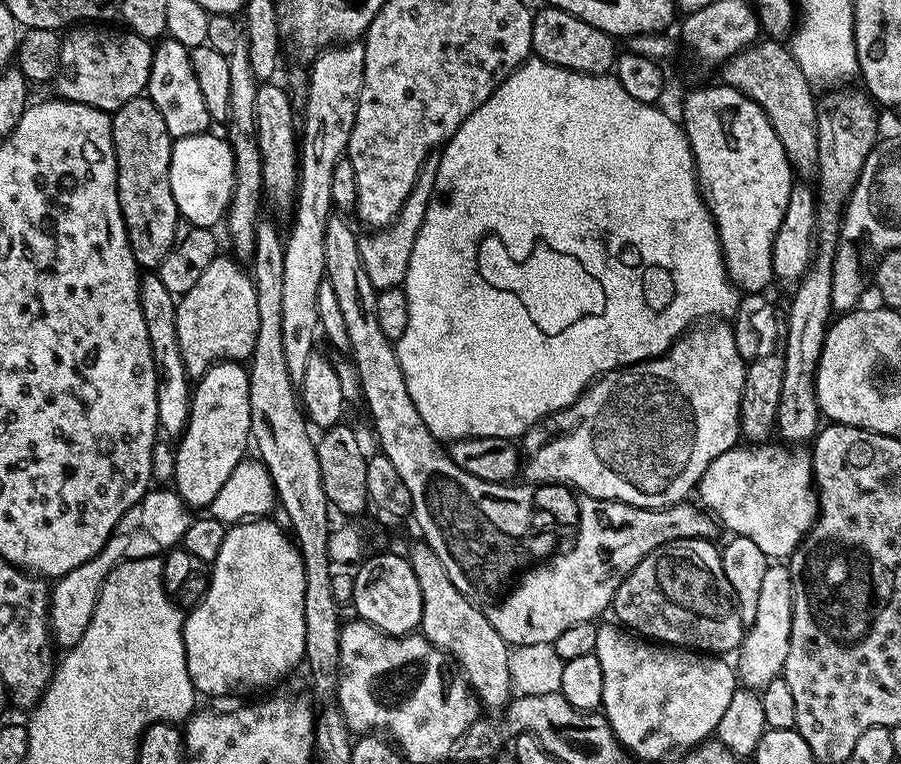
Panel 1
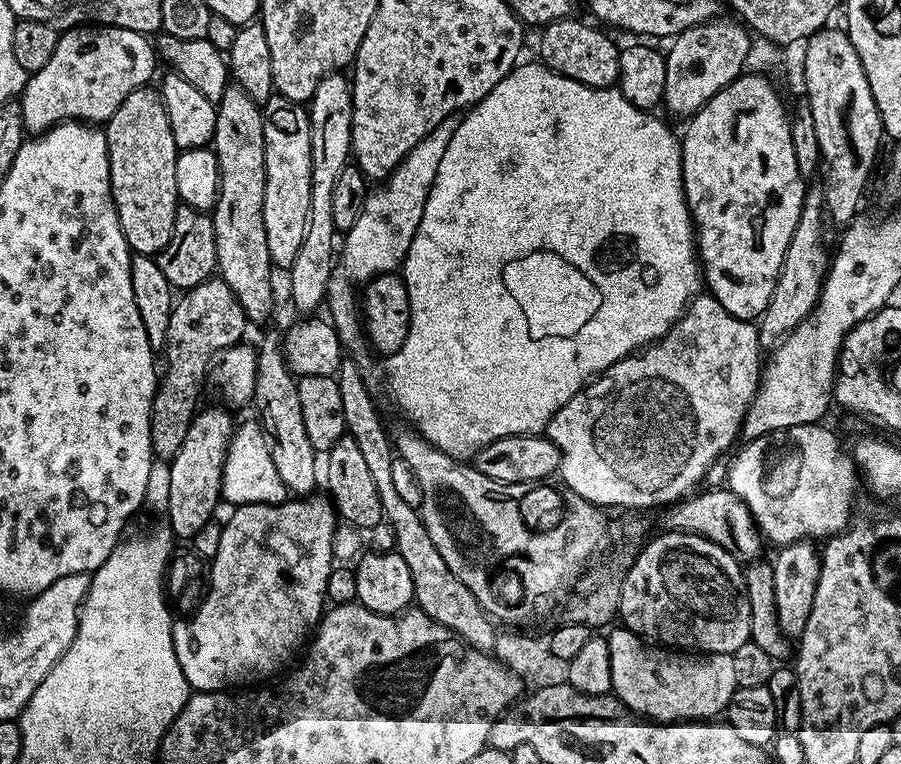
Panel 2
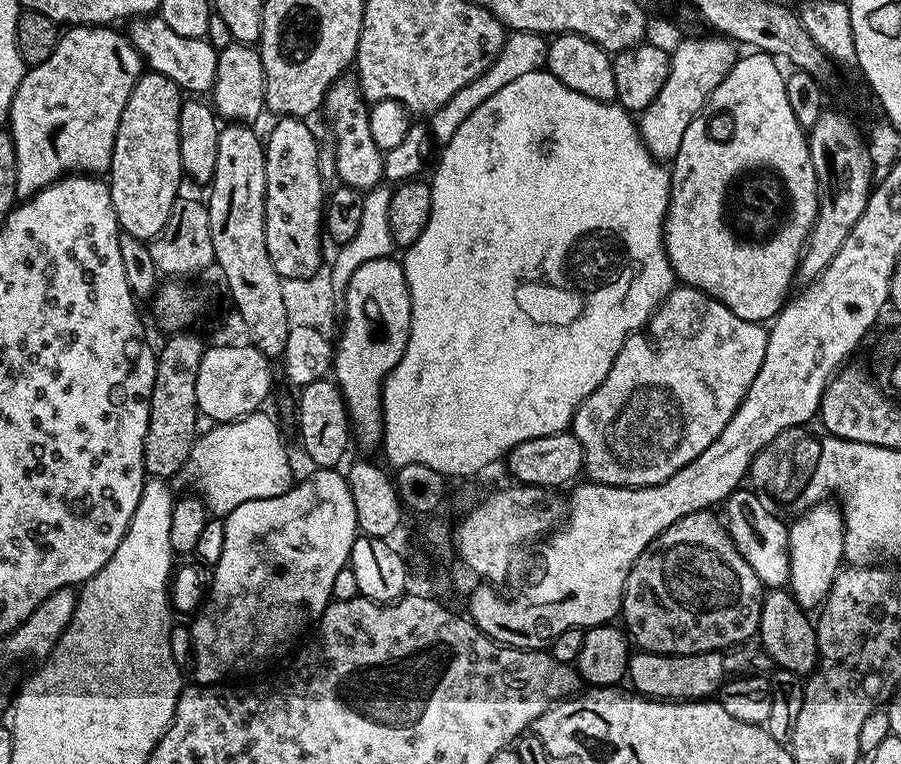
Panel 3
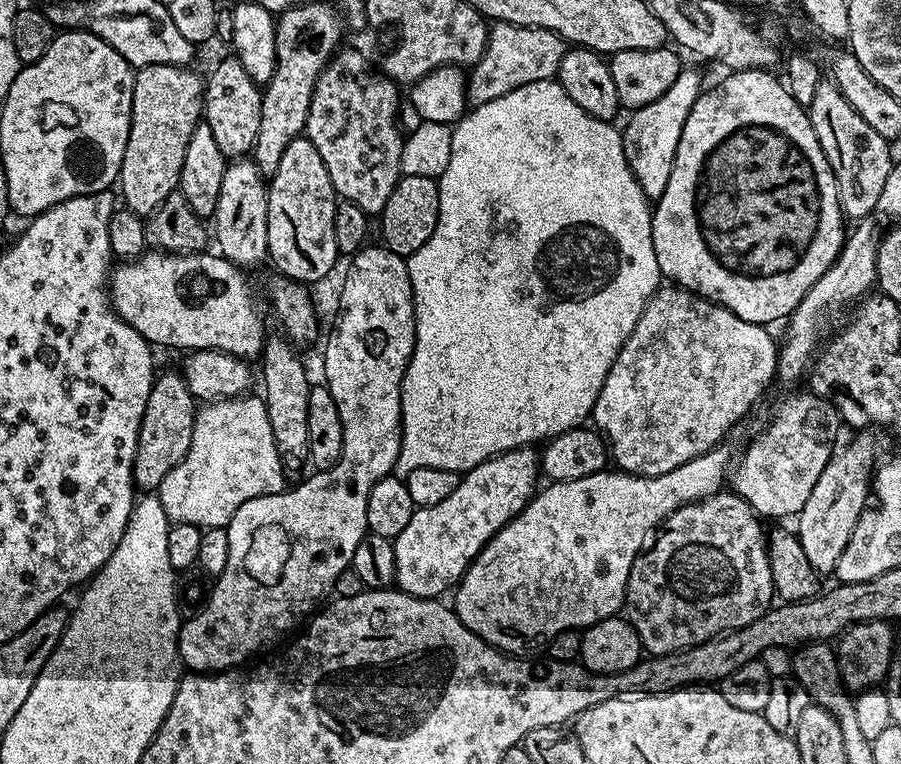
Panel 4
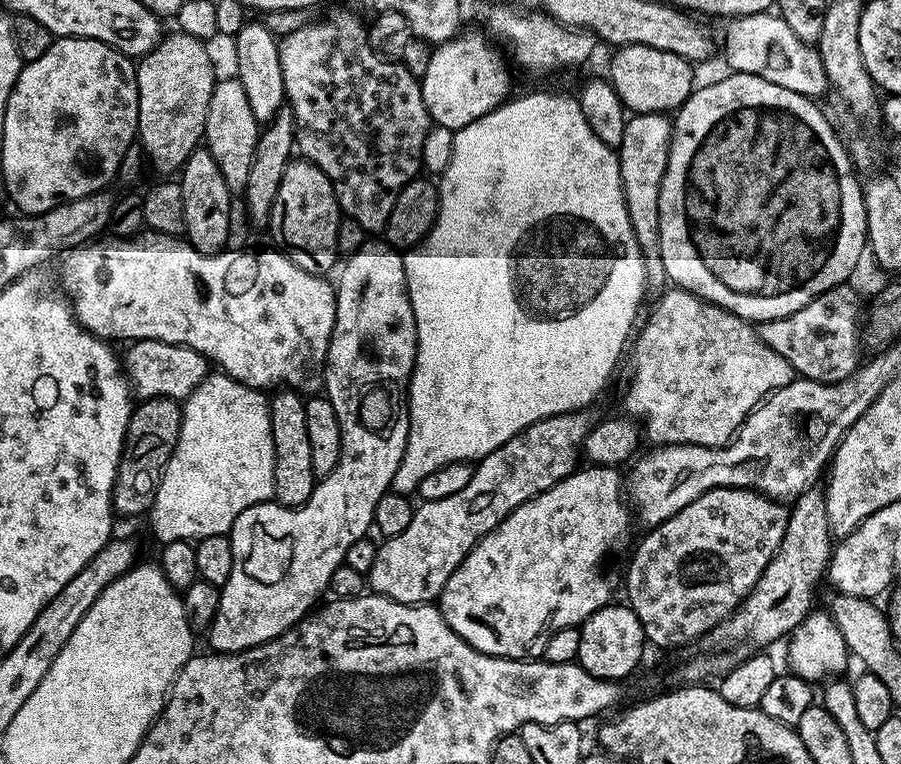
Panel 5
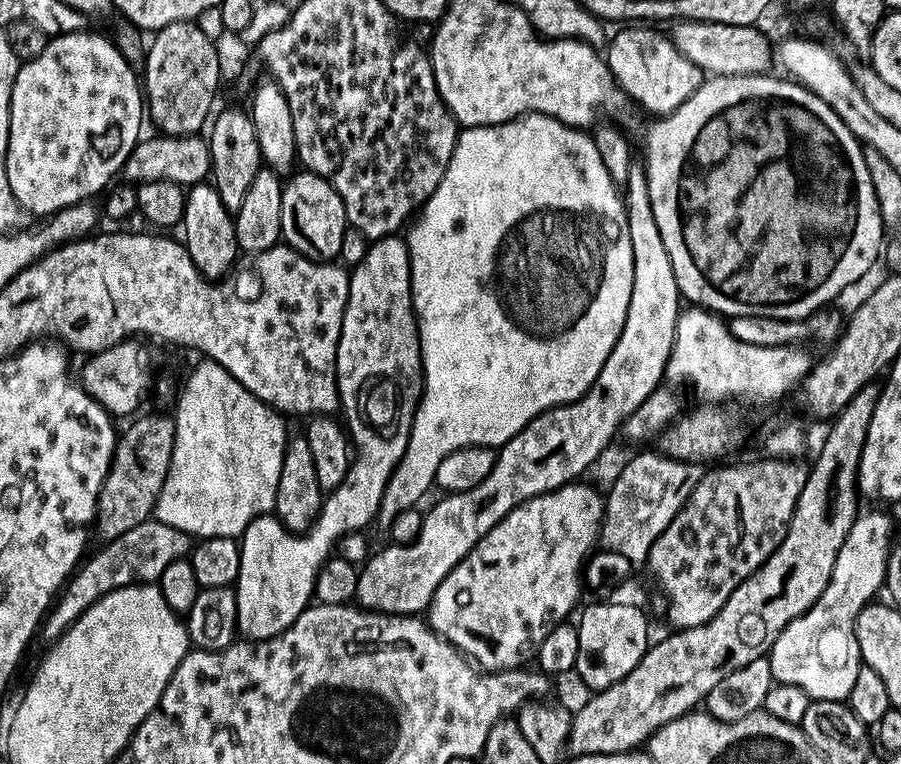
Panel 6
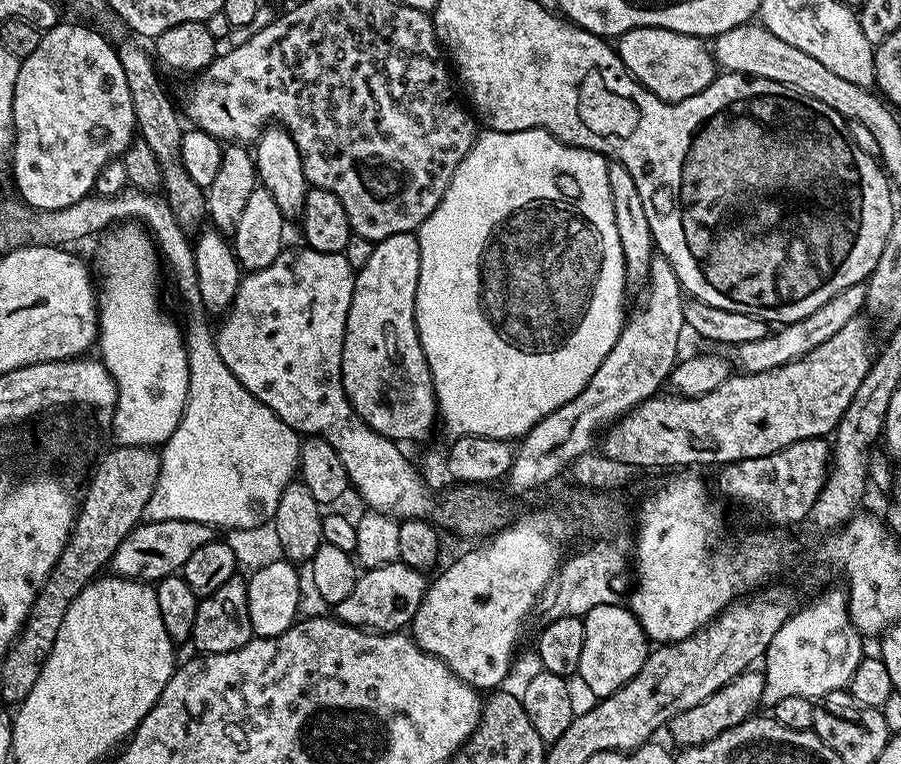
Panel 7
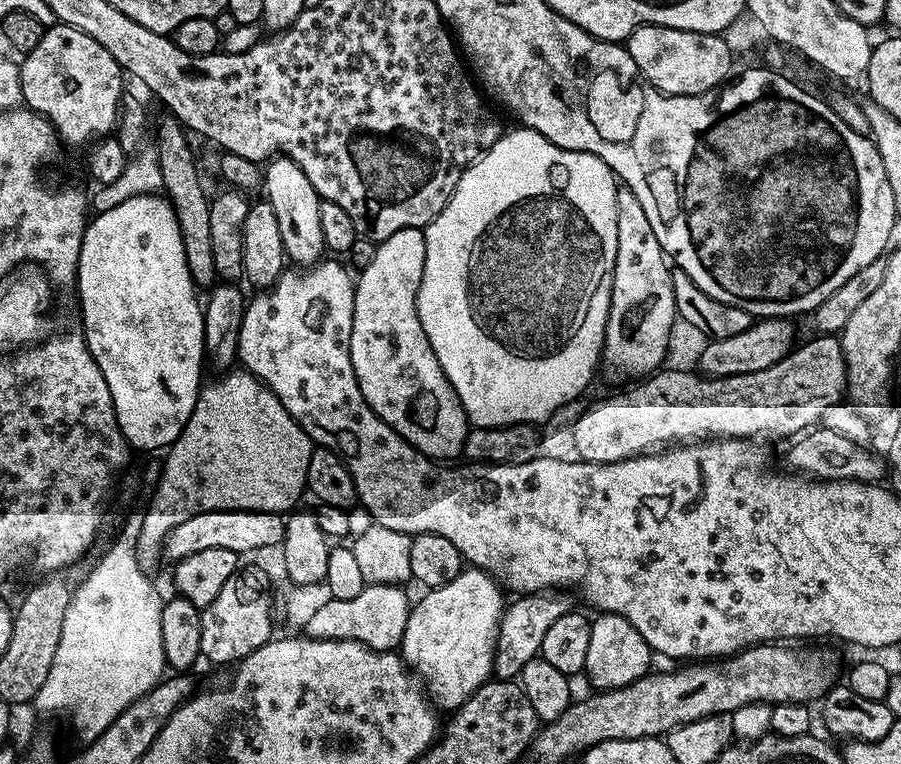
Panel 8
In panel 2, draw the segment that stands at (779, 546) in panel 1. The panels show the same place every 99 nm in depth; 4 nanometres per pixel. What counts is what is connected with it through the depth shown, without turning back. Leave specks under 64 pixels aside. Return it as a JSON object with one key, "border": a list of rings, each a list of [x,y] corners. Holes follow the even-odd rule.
{"border":[[[823,423],[818,424],[799,424],[798,426],[794,426],[793,428],[787,429],[786,437],[788,436],[788,440],[793,444],[794,447],[800,448],[800,461],[796,464],[796,480],[792,479],[790,475],[784,474],[783,466],[774,462],[768,468],[768,443],[769,439],[767,437],[760,437],[758,439],[747,441],[743,443],[743,446],[731,460],[731,462],[727,463],[726,466],[726,487],[729,492],[735,494],[739,500],[741,500],[744,505],[750,510],[750,514],[756,520],[757,526],[760,528],[760,535],[763,537],[765,541],[768,540],[772,544],[776,544],[775,546],[783,546],[785,544],[794,544],[798,540],[808,540],[809,538],[813,538],[812,536],[820,536],[819,538],[827,538],[829,536],[836,535],[837,532],[841,531],[842,525],[849,519],[848,516],[848,507],[852,504],[852,495],[856,492],[856,476],[858,480],[858,469],[855,464],[852,462],[851,455],[846,451],[846,448],[843,448],[840,445],[840,440],[835,436],[834,433],[831,432],[830,429],[824,428],[825,425]]]}

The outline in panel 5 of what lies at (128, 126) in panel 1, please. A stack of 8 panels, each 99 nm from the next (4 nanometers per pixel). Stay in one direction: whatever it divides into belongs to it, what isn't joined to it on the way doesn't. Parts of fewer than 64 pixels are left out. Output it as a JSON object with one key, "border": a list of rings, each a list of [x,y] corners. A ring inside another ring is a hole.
{"border":[[[179,30],[165,35],[150,54],[139,57],[136,64],[136,81],[138,82],[138,144],[156,172],[176,174],[183,168],[186,158],[201,147],[206,126],[206,114],[210,110],[210,94],[214,94],[214,86],[218,79],[216,68],[212,65],[212,56],[208,53],[209,45],[205,41],[194,38]]]}

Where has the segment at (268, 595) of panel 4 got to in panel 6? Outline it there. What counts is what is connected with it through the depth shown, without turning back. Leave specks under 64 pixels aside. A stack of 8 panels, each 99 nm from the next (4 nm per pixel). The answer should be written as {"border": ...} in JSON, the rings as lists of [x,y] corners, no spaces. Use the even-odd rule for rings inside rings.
{"border":[[[399,235],[383,236],[381,240],[369,243],[368,253],[358,264],[351,269],[348,277],[348,301],[342,318],[342,330],[338,338],[336,351],[336,385],[340,395],[342,420],[350,437],[351,447],[354,449],[352,465],[348,467],[347,483],[357,484],[360,488],[373,488],[376,494],[383,492],[386,482],[392,476],[397,462],[404,456],[404,451],[410,438],[412,419],[416,416],[416,407],[420,405],[420,398],[424,391],[424,363],[420,357],[420,332],[416,329],[416,312],[412,309],[412,267],[407,243]],[[343,487],[333,488],[324,497],[320,505],[320,513],[303,534],[289,532],[282,521],[275,515],[260,516],[250,526],[246,526],[243,536],[239,537],[240,569],[235,582],[236,601],[238,602],[238,622],[236,623],[239,635],[249,640],[265,640],[276,636],[292,627],[292,624],[302,614],[305,608],[313,603],[316,590],[316,575],[318,570],[333,555],[334,549],[347,532],[358,532],[367,529],[371,520],[377,519],[380,510],[379,495],[373,496],[344,496]]]}

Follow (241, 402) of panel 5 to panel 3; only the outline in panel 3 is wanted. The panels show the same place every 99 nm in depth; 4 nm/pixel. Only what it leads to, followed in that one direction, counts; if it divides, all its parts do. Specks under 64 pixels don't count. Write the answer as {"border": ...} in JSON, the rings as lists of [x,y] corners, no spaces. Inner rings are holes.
{"border":[[[267,411],[251,412],[241,420],[231,420],[229,424],[216,424],[208,433],[197,435],[192,448],[192,457],[184,463],[182,479],[197,488],[204,501],[204,507],[213,517],[229,516],[242,502],[254,502],[262,498],[274,498],[286,494],[292,489],[292,464],[288,461],[288,452],[284,449],[284,440],[280,437],[280,428],[267,416]]]}

